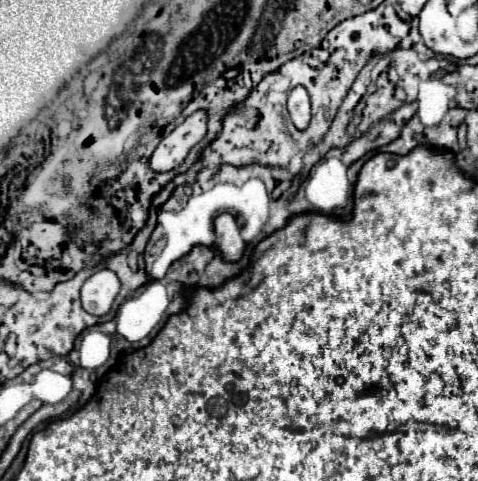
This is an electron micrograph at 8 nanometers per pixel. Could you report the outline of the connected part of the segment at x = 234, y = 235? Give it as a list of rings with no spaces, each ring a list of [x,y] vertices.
[[[230,212],[218,214],[214,220],[214,232],[216,232],[214,246],[218,246],[218,250],[222,250],[222,254],[226,254],[226,258],[230,258],[232,262],[238,260],[246,244],[240,236],[240,226],[236,218]]]

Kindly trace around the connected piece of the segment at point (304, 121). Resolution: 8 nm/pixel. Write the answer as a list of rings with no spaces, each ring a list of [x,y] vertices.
[[[296,86],[288,94],[288,112],[292,116],[292,122],[296,128],[304,130],[310,122],[310,98],[304,86]]]

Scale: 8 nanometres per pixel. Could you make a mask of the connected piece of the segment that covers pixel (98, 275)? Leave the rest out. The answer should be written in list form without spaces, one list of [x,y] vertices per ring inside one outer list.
[[[102,268],[94,272],[82,286],[84,310],[94,316],[104,316],[110,310],[118,290],[120,290],[120,280],[112,270]]]

